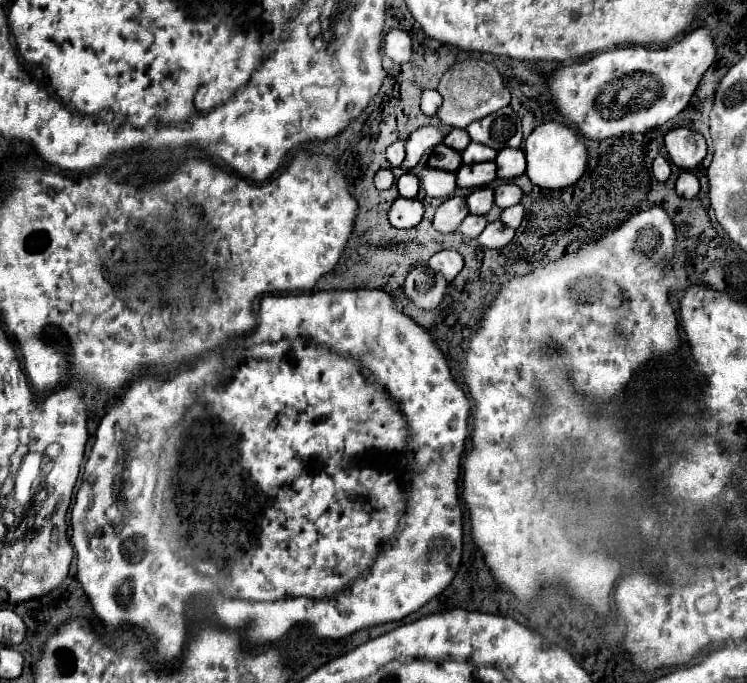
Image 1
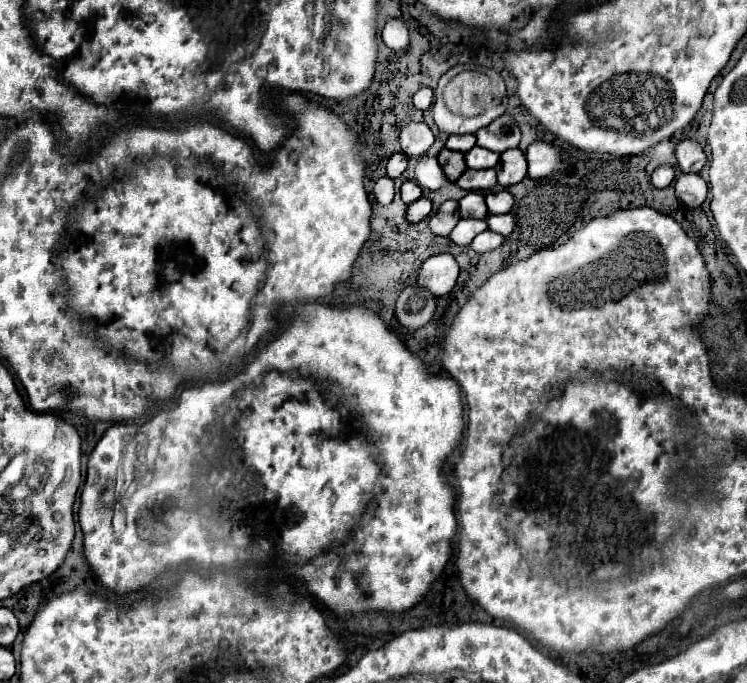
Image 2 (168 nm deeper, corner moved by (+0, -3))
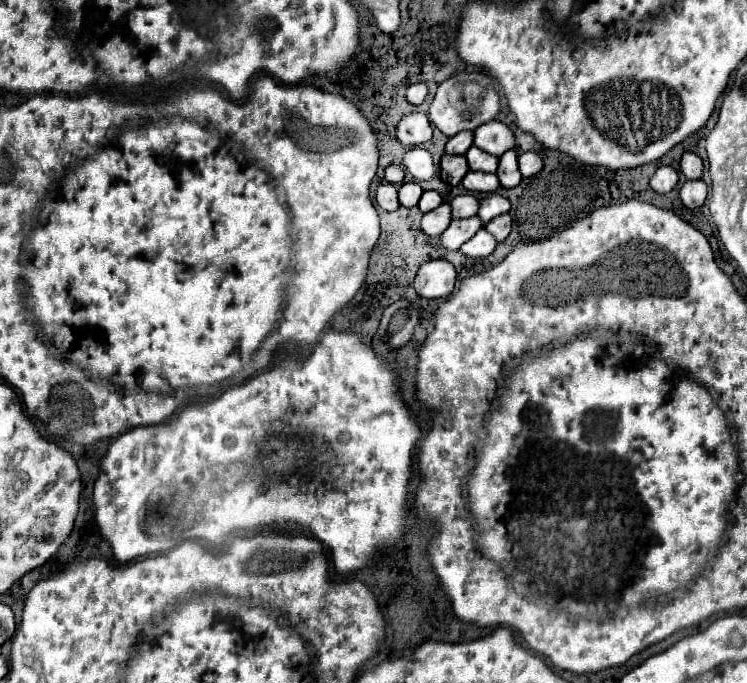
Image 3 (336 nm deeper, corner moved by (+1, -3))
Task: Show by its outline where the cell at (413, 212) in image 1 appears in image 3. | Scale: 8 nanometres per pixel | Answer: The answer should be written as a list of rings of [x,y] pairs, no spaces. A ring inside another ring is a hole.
[[[427,190],[427,192],[423,192],[423,196],[421,196],[421,200],[419,200],[419,208],[421,208],[421,212],[431,212],[431,210],[435,210],[437,206],[441,206],[445,200],[443,200],[443,196],[439,194],[439,192],[435,192],[435,190]]]

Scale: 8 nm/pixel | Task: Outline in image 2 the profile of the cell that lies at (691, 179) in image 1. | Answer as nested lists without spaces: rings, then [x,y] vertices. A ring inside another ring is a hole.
[[[680,174],[674,188],[678,200],[684,202],[688,208],[698,208],[708,194],[708,186],[698,174]]]

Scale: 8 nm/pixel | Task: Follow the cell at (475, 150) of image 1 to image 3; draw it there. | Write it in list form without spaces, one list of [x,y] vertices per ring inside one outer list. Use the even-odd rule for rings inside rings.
[[[471,146],[469,152],[465,154],[467,162],[469,162],[469,168],[471,170],[479,170],[479,172],[495,172],[497,166],[499,166],[499,158],[479,150],[477,146]]]

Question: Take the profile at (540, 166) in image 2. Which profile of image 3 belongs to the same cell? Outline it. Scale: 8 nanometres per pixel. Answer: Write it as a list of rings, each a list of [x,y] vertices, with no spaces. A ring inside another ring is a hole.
[[[523,152],[519,154],[519,172],[523,178],[535,176],[543,168],[543,160],[537,152]]]

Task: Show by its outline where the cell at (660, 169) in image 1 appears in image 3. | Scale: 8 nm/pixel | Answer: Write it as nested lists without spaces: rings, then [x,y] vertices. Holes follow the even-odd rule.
[[[659,166],[651,178],[651,188],[657,194],[667,194],[677,186],[677,182],[679,182],[679,176],[671,166]]]

